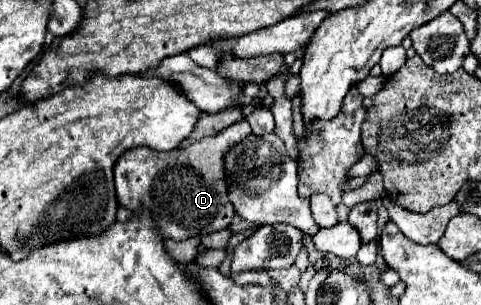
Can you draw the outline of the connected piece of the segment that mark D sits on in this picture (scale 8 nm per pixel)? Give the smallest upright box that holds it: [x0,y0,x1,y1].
[114,120,250,240]

